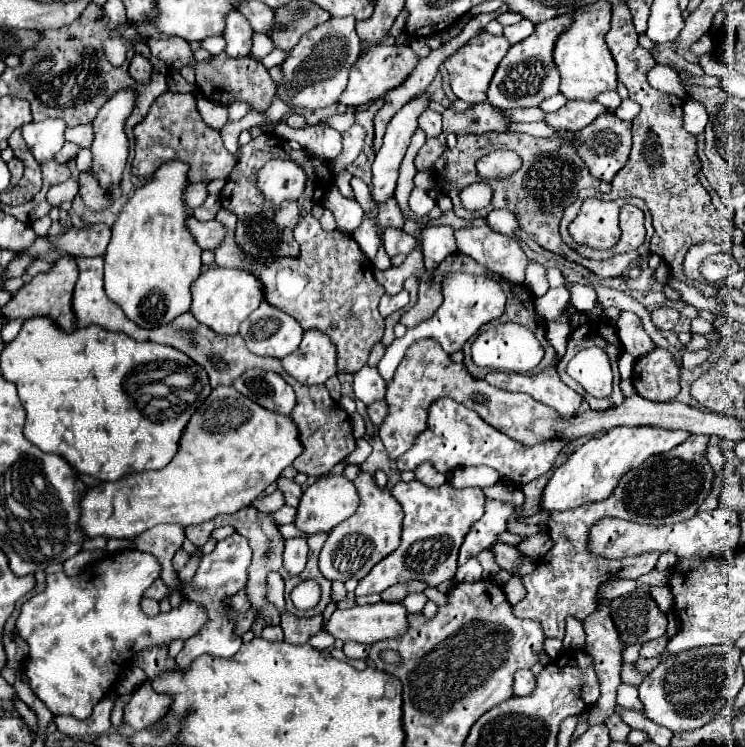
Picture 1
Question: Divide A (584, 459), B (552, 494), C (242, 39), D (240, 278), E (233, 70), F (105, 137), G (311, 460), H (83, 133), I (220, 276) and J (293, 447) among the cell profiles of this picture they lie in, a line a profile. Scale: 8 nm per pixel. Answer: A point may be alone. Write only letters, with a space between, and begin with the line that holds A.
A B
C
D I
E
F
G
H
J

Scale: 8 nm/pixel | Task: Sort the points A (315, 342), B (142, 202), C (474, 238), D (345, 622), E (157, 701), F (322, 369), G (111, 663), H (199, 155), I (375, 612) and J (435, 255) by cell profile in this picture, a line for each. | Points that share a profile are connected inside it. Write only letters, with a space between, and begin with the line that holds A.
A F
B
C
D I
E
G
H
J

